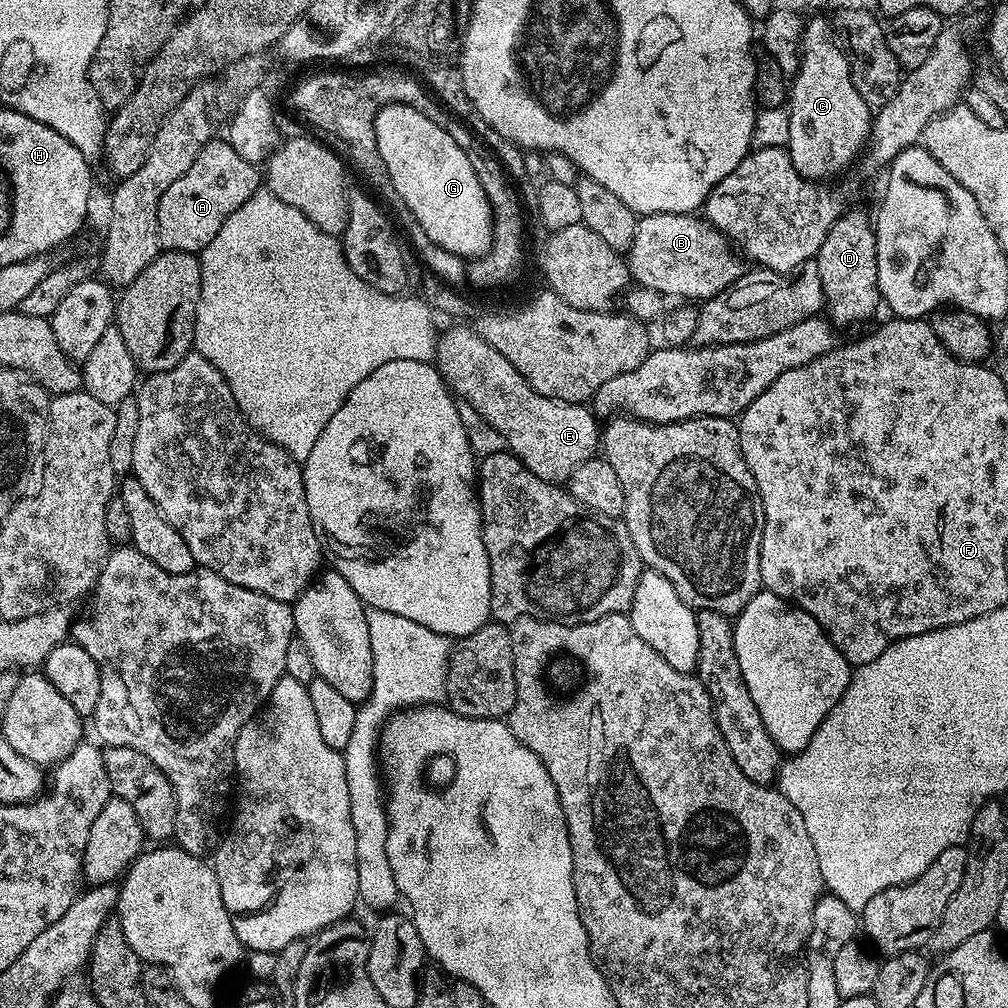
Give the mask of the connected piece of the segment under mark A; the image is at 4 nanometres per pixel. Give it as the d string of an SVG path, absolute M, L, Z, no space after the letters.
M213 138L194 158L190 170L174 182L170 190L162 194L158 202L158 238L161 249L169 252L204 251L214 234L222 230L222 222L234 214L255 192L261 191L262 172L257 165L250 163L234 150L234 146L224 138Z

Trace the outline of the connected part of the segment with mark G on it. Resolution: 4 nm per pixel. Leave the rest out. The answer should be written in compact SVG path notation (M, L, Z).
M397 102L381 106L376 112L374 121L376 149L380 155L380 163L384 165L388 175L388 183L394 186L398 198L406 202L406 206L418 218L418 226L426 230L430 242L442 246L442 250L450 250L450 254L475 258L483 256L492 244L492 207L482 190L482 182L478 174L474 174L474 166L470 166L470 158L450 138L438 122L426 118L419 107L407 102Z

